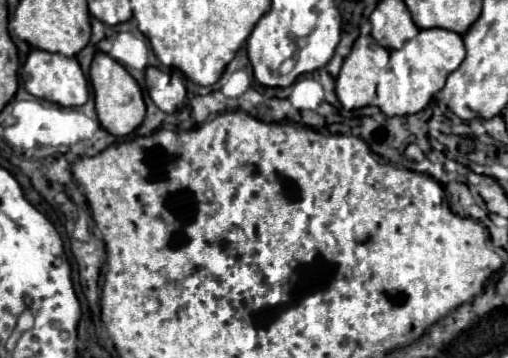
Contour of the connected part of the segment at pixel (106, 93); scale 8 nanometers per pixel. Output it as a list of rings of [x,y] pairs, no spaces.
[[[97,52],[91,64],[91,84],[93,84],[93,94],[95,94],[95,110],[101,128],[105,128],[113,136],[127,136],[131,134],[145,118],[145,102],[139,84],[135,78],[111,56]]]

